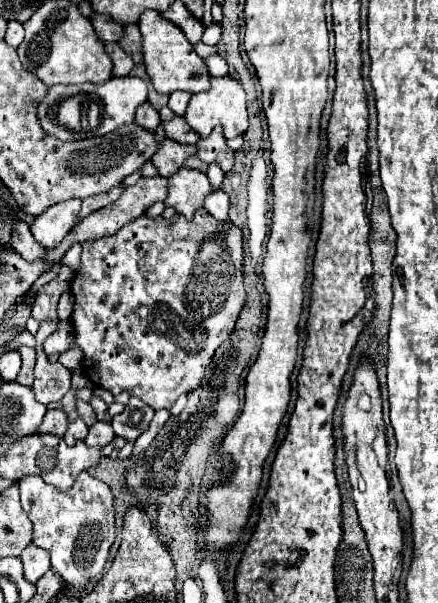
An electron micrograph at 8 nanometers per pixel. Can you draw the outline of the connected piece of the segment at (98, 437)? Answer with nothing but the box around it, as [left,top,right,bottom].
[85,421,115,447]

